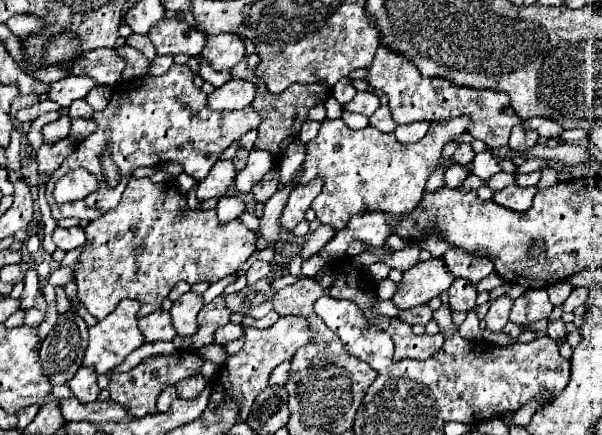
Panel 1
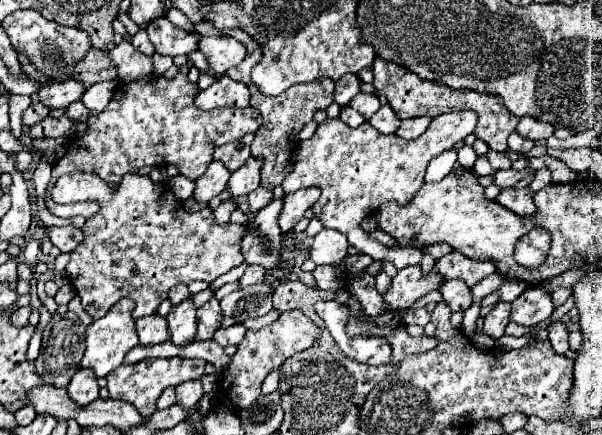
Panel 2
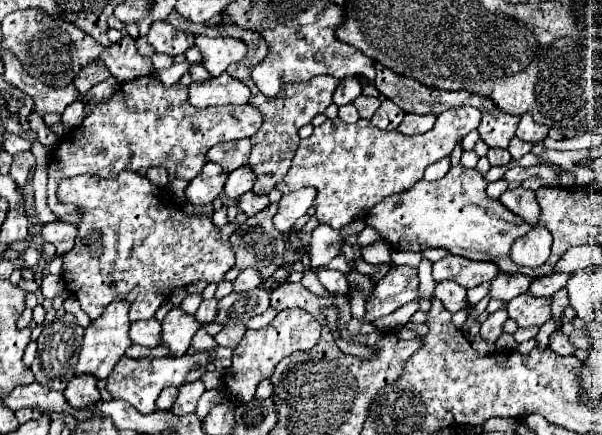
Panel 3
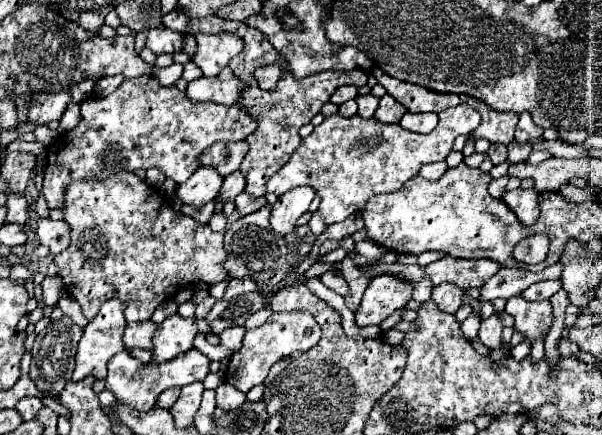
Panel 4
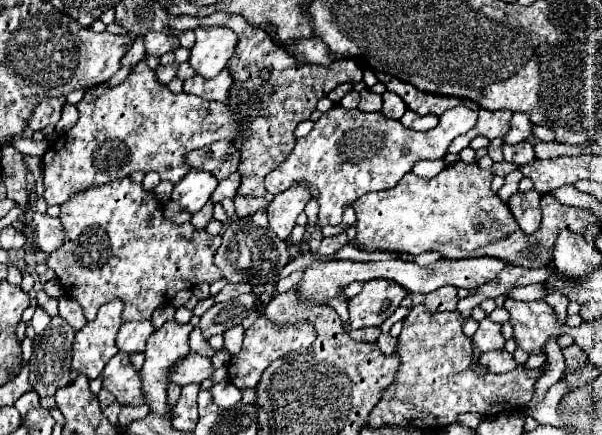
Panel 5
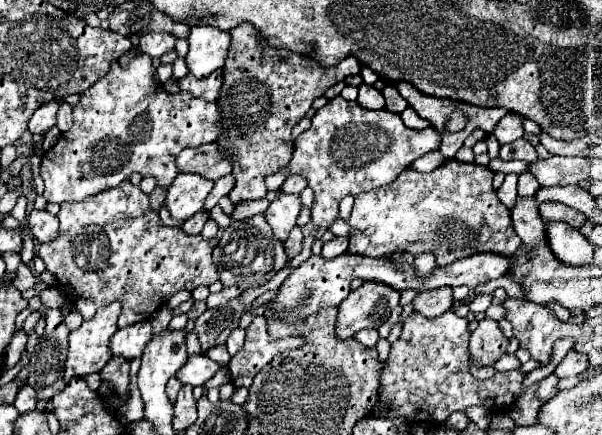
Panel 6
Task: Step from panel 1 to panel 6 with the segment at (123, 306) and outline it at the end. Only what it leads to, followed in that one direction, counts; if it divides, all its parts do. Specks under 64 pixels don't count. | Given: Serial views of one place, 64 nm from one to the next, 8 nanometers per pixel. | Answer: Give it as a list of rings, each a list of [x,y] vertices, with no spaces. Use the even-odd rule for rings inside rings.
[[[112,302],[108,308],[100,308],[96,316],[84,322],[68,336],[68,358],[64,366],[64,380],[72,376],[84,376],[100,372],[112,358],[108,340],[118,330],[116,320],[120,316],[120,304]]]

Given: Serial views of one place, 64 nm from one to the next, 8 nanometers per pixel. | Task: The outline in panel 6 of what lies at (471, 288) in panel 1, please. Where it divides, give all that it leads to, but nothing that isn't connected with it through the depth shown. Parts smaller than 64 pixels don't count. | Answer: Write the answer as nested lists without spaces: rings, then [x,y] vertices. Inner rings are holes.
[[[444,286],[444,288],[434,288],[428,292],[418,292],[410,304],[414,312],[426,318],[436,318],[452,306],[452,288]]]

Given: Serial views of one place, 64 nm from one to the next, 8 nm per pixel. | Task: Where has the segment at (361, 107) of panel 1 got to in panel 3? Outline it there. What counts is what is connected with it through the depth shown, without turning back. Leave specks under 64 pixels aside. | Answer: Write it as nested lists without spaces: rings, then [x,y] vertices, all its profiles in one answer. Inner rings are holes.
[[[360,94],[352,104],[358,108],[360,118],[368,118],[368,120],[370,120],[372,114],[376,112],[376,108],[380,106],[380,100],[378,100],[378,98],[372,98],[372,96],[364,96],[364,94]]]

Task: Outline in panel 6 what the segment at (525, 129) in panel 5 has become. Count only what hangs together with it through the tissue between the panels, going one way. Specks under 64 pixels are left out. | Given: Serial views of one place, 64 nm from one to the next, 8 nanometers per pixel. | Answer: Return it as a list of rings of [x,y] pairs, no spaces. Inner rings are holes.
[[[510,112],[508,116],[504,116],[504,120],[500,120],[500,124],[492,130],[492,134],[498,138],[500,144],[510,144],[518,138],[522,138],[524,130],[522,130],[522,122],[520,122],[520,116]]]

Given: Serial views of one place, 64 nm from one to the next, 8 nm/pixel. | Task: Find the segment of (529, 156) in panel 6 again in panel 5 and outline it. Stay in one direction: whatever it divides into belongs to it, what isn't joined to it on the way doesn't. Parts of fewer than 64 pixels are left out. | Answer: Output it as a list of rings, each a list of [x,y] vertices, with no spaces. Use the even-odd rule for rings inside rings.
[[[520,142],[520,144],[504,144],[504,160],[506,162],[514,162],[514,164],[530,164],[532,160],[536,160],[534,156],[534,146],[530,142]]]

